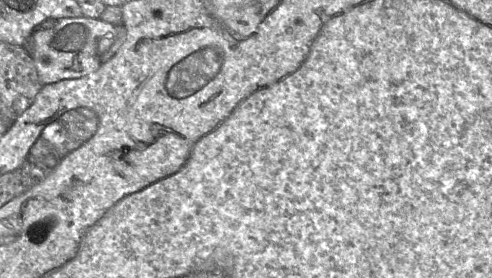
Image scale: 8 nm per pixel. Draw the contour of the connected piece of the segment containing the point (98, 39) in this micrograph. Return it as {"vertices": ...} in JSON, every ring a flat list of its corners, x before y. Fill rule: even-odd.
{"vertices":[[62,18,54,27,33,32,33,60,42,85,84,77,96,71,117,36,117,26,100,18]]}

